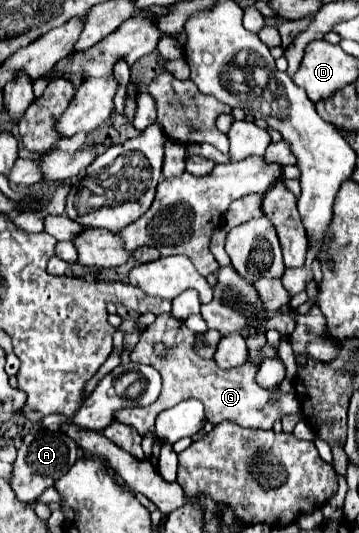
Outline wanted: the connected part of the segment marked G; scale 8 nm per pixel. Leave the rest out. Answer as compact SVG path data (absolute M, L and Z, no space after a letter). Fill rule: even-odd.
M160 314L156 318L156 322L148 326L148 330L140 336L140 342L136 344L130 358L134 362L140 362L140 364L150 364L160 372L162 392L160 392L160 398L146 408L124 408L124 410L116 412L118 422L134 426L140 434L146 434L148 430L154 432L156 416L162 410L168 410L168 408L172 408L178 402L188 400L188 398L196 398L204 404L206 420L214 426L224 422L224 420L234 420L244 428L272 430L274 422L282 420L282 416L300 412L300 404L298 404L298 398L294 394L280 394L280 400L276 404L268 402L272 390L264 390L256 384L254 374L256 374L258 366L250 364L250 360L238 368L220 370L214 360L204 360L204 358L194 354L194 350L192 350L194 342L196 342L194 332L188 330L186 324L176 320L172 314ZM158 342L162 342L166 346L164 356L158 356L154 352L154 344L158 344Z

